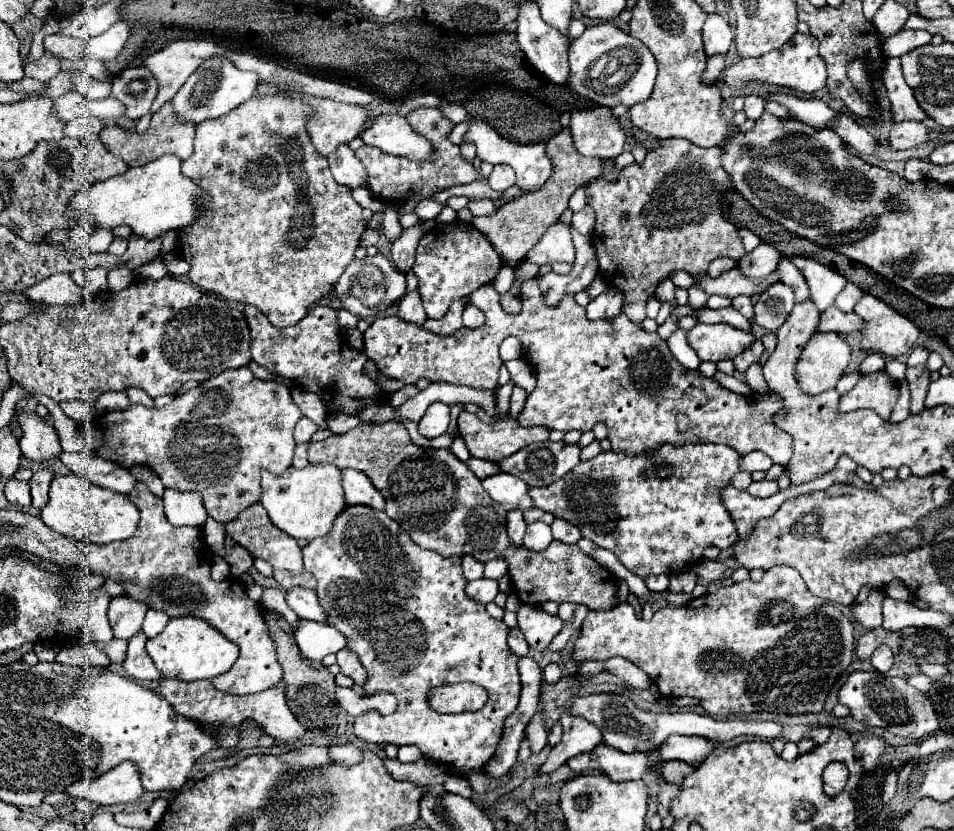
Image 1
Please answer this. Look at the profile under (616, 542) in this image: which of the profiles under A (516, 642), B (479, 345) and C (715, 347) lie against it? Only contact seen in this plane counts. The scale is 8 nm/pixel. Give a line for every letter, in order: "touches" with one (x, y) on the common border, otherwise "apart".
A: apart
B: touches (678, 445)
C: apart

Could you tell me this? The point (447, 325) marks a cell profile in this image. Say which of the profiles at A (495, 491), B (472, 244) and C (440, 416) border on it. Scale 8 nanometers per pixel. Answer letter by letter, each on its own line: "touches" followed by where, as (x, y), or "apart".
A: apart
B: touches (446, 309)
C: apart

